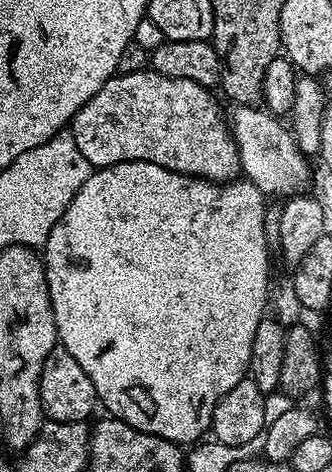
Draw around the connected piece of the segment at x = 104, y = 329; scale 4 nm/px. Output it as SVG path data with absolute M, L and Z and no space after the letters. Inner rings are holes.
M124 161L97 169L87 179L87 183L79 187L75 199L71 199L67 211L63 211L59 223L51 227L51 235L45 240L45 278L60 348L66 349L75 358L75 363L87 371L87 379L91 379L97 400L103 409L105 405L104 412L108 416L118 417L139 431L174 441L182 447L200 442L210 432L219 399L223 399L223 395L227 395L235 383L246 380L255 331L266 316L265 300L269 297L271 256L269 244L265 241L266 208L265 194L250 181L202 181L199 177L188 177L186 173L176 173L150 161Z

